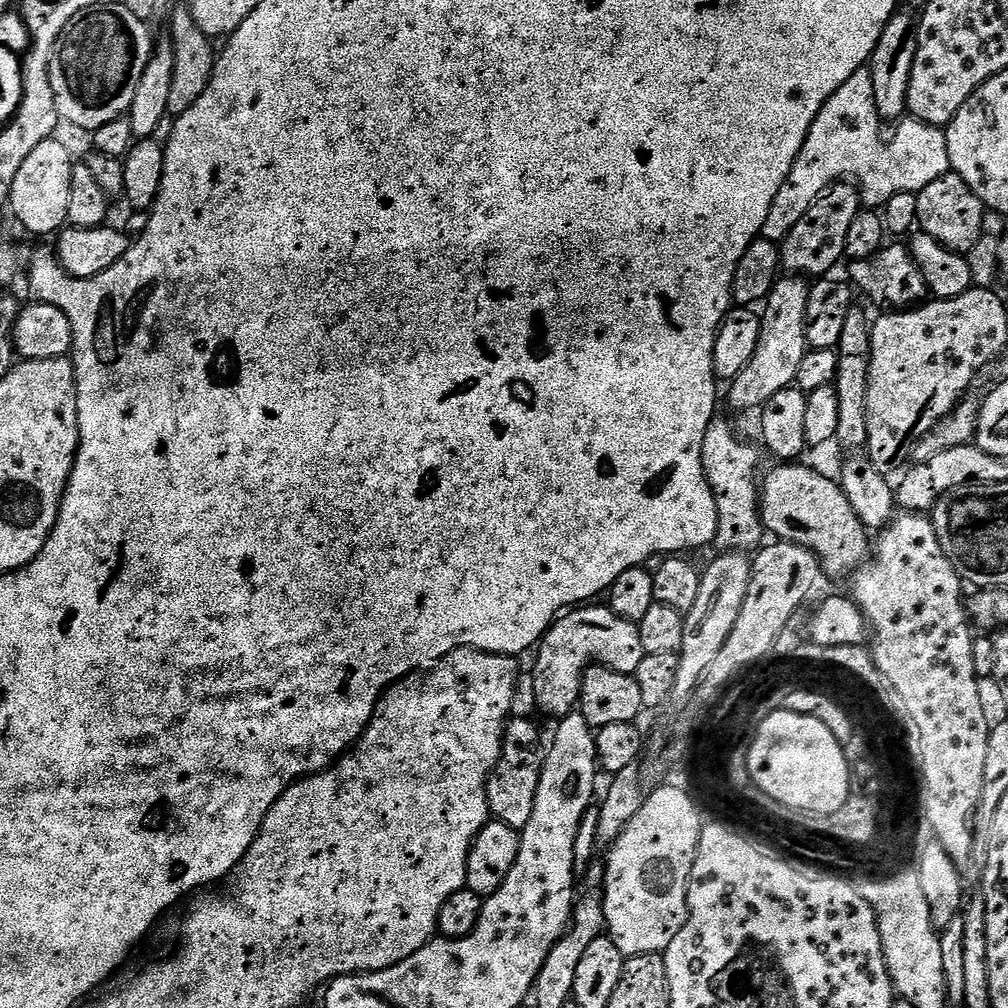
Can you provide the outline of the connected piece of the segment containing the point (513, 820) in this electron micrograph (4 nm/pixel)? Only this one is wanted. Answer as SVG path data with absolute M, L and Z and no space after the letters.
M509 719L504 734L504 753L488 779L488 811L506 826L523 830L534 814L534 798L544 769L546 740L540 737L540 728L532 720Z

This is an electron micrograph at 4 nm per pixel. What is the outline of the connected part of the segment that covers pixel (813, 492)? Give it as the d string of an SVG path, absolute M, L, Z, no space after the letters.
M784 462L768 477L763 477L759 485L760 490L760 523L764 525L765 533L773 532L775 539L780 542L797 544L809 548L820 560L823 575L832 580L840 580L843 576L851 577L860 571L861 567L870 560L870 540L868 544L869 529L854 514L854 506L846 498L846 494L835 479L823 476L812 468L803 468L800 462Z

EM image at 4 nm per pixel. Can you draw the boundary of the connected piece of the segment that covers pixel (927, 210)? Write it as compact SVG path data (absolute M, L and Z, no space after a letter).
M949 174L930 182L917 195L918 214L916 223L919 231L930 234L942 246L946 246L952 252L961 254L971 253L971 248L980 240L984 232L984 216L986 209L984 203L962 182L962 178L955 174Z

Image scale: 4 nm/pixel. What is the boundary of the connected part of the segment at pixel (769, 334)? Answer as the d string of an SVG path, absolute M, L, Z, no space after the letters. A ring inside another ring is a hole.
M788 274L777 279L776 285L772 287L772 293L767 300L763 301L762 309L764 308L764 312L759 313L758 350L754 350L754 358L750 358L746 370L742 370L742 374L738 374L735 380L731 381L729 387L732 389L728 392L728 404L734 411L748 412L751 408L759 410L763 408L766 402L770 402L770 398L774 398L774 394L778 394L778 390L786 390L795 385L798 366L802 366L802 358L810 350L806 338L808 290L809 285L803 279Z

